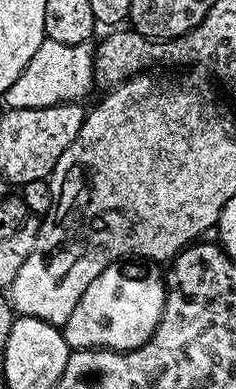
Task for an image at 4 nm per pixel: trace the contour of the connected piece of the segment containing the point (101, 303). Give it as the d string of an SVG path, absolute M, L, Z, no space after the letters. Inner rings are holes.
M147 260L115 262L77 300L73 316L61 328L72 350L132 350L141 348L153 336L163 315L167 295L160 267Z

